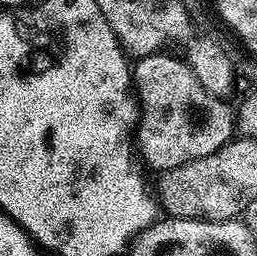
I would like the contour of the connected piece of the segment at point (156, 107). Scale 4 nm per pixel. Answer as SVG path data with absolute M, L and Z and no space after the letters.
M159 51L147 57L137 58L132 65L132 89L140 102L140 120L136 125L138 145L142 148L142 161L150 169L165 171L192 163L212 154L218 148L228 144L236 133L236 113L233 108L226 106L223 98L210 94L200 85L200 80L174 80L173 52Z

